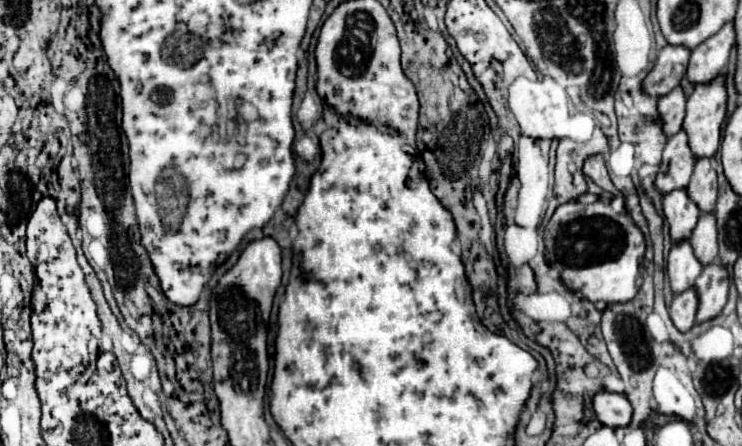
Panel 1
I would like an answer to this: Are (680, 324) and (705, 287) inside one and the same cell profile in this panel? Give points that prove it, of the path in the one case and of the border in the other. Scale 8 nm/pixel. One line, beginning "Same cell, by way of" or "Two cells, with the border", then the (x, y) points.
Two cells, with the border (694, 288), (699, 299), (699, 307), (697, 308), (697, 315), (695, 320), (696, 323)

